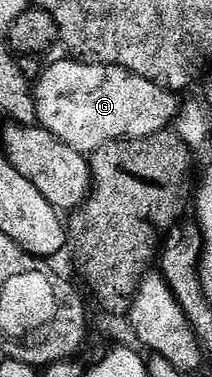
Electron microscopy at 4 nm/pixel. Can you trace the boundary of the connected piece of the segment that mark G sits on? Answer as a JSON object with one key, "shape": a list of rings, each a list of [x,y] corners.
{"shape":[[[76,58],[57,60],[42,71],[35,83],[37,97],[37,119],[40,127],[45,128],[55,138],[67,142],[76,152],[93,153],[99,146],[112,140],[134,140],[147,138],[156,132],[164,132],[176,121],[179,100],[174,93],[147,82],[139,74],[129,72],[126,68],[110,64],[86,64]]]}

